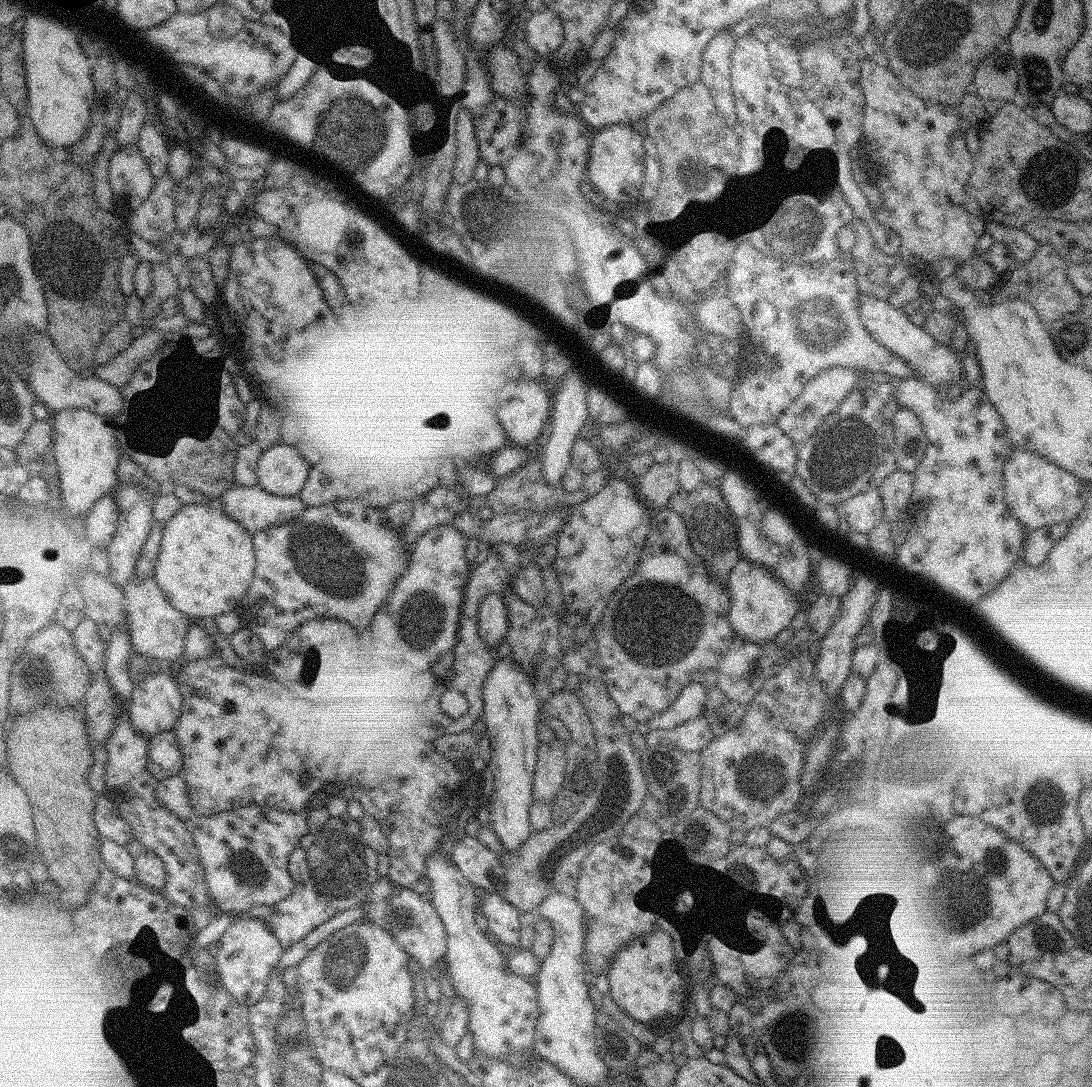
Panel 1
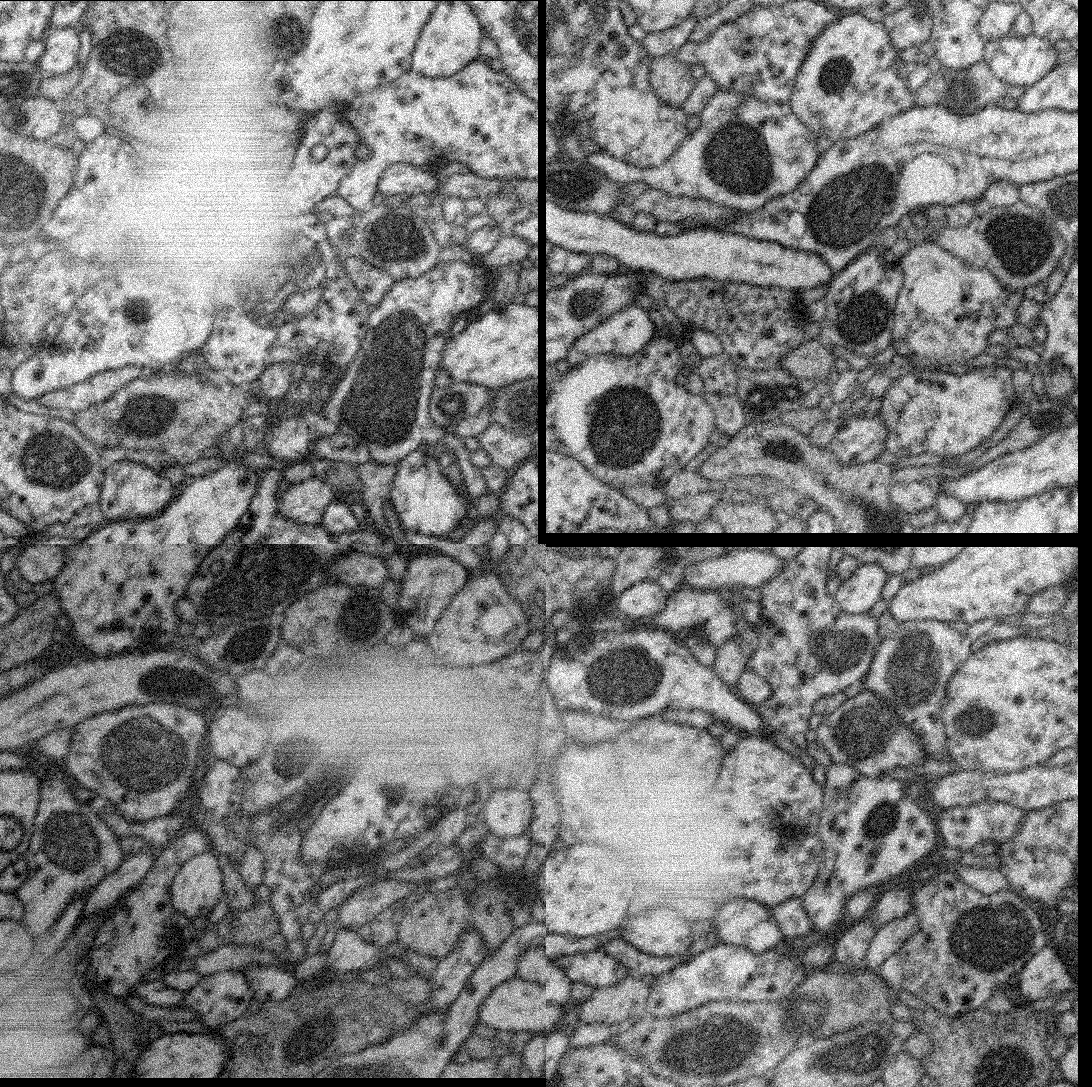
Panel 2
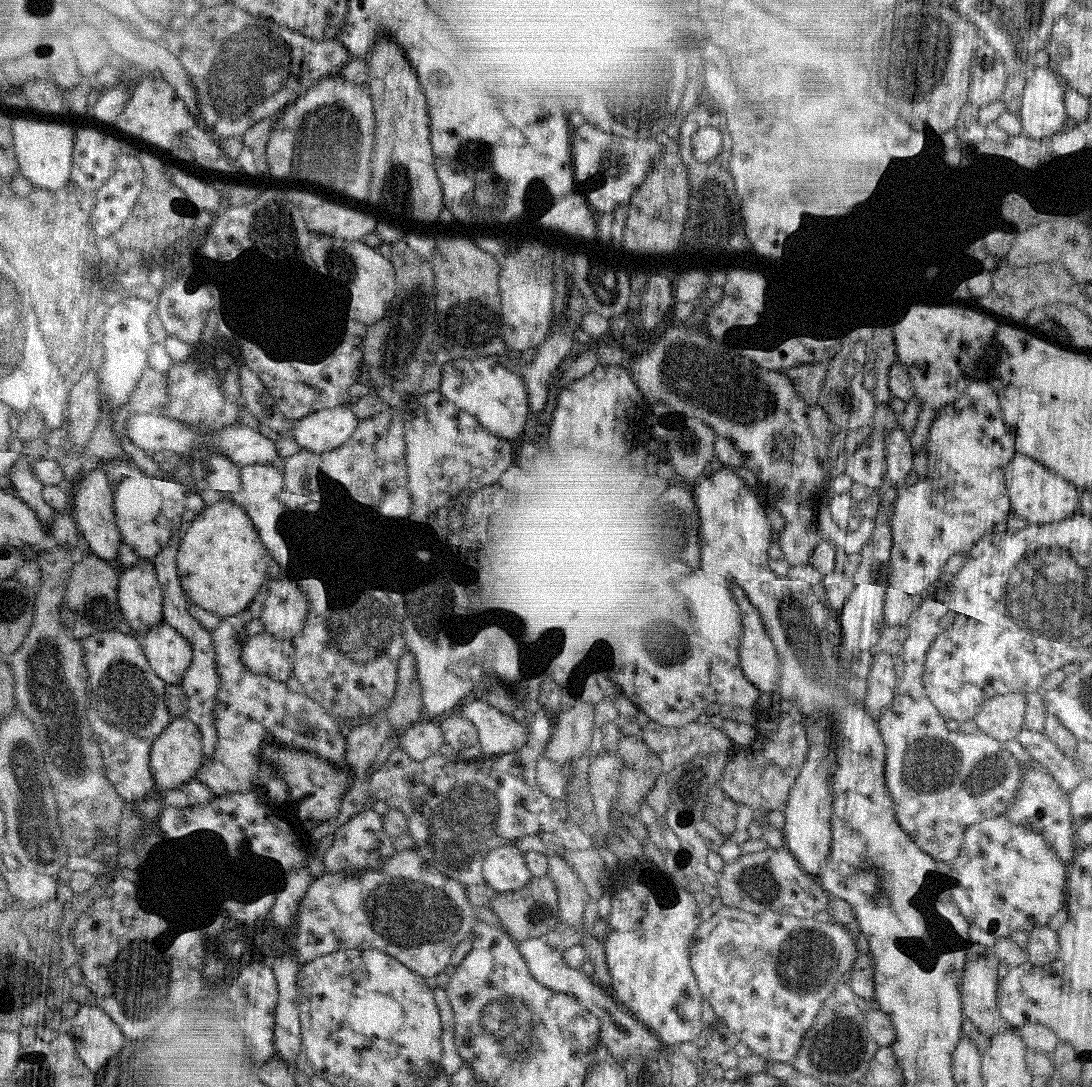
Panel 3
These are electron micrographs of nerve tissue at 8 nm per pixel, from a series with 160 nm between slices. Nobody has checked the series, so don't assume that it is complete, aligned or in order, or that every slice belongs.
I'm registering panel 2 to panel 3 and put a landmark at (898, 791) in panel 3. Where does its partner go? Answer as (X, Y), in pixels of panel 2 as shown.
(759, 182)

